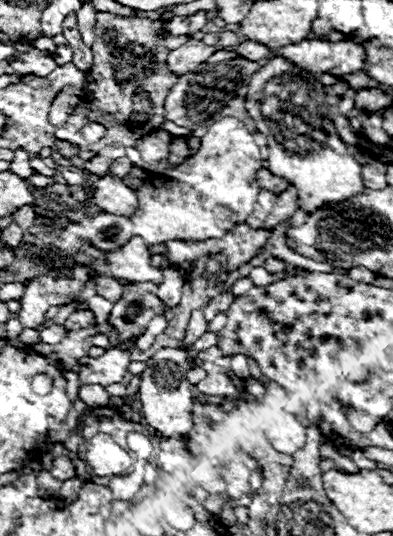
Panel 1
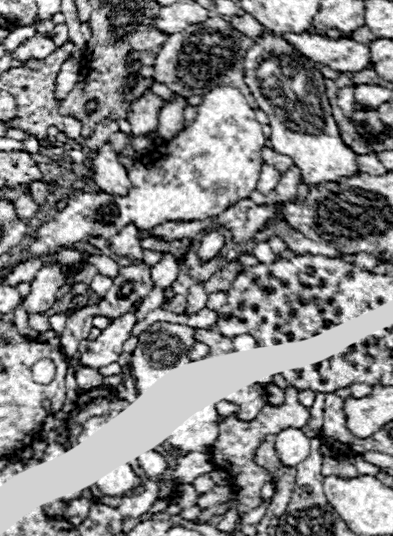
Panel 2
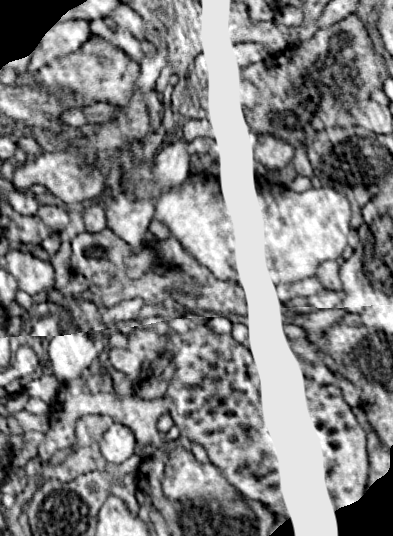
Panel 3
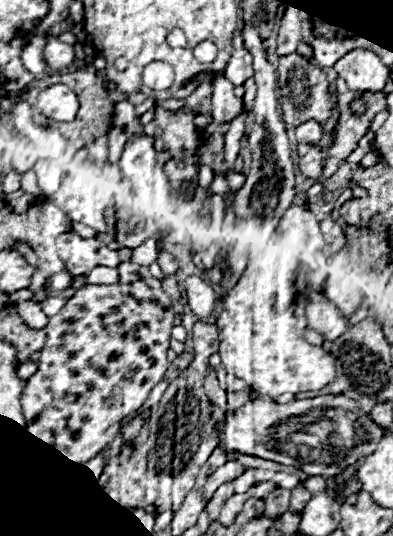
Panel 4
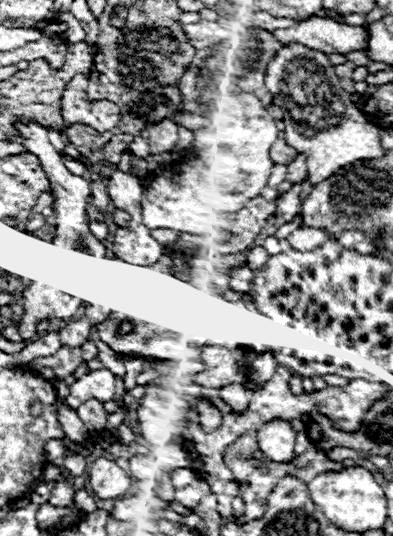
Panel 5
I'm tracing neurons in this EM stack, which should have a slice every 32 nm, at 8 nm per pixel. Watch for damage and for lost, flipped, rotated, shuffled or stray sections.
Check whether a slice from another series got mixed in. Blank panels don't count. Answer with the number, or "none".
none

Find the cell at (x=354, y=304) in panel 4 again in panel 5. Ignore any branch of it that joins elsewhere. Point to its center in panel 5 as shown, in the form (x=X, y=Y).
(x=162, y=139)

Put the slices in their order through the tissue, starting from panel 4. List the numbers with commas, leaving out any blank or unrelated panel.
4, 2, 1, 3, 5

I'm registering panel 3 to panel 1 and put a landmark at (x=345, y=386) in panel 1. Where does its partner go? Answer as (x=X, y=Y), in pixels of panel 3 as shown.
(x=186, y=458)

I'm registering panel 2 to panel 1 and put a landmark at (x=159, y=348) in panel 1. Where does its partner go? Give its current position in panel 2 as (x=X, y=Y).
(x=153, y=323)

